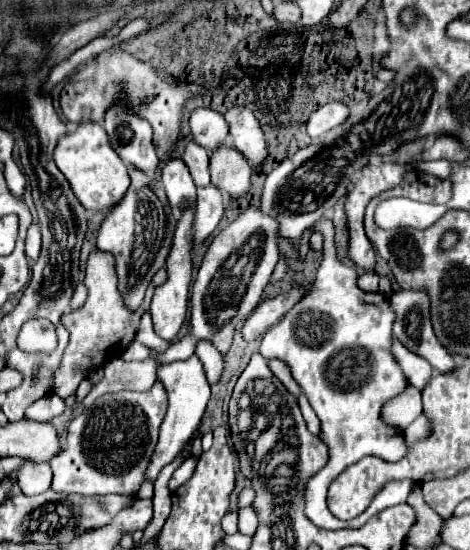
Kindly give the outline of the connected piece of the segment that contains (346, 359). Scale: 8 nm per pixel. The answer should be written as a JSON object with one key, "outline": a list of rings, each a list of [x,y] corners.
{"outline":[[[321,216],[312,229],[325,238],[322,249],[325,256],[319,266],[319,274],[307,294],[283,316],[283,320],[267,330],[259,352],[265,358],[287,362],[293,378],[307,394],[317,418],[321,420],[319,438],[329,448],[327,464],[307,482],[305,516],[325,530],[361,528],[377,512],[405,502],[414,481],[405,479],[387,483],[375,494],[369,508],[349,522],[331,518],[325,504],[327,488],[347,466],[359,462],[363,456],[377,454],[385,460],[399,460],[406,454],[403,432],[379,418],[381,404],[405,388],[405,376],[389,354],[393,324],[389,300],[377,292],[359,290],[357,270],[337,260],[331,218]]]}

